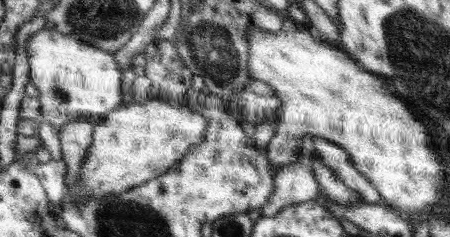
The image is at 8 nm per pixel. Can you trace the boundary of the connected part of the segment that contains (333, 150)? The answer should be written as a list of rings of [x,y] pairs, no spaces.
[[[315,137],[313,149],[319,160],[332,168],[337,178],[341,179],[346,187],[360,194],[361,201],[367,204],[385,203],[371,181],[354,167],[350,154],[336,142],[325,137]]]

